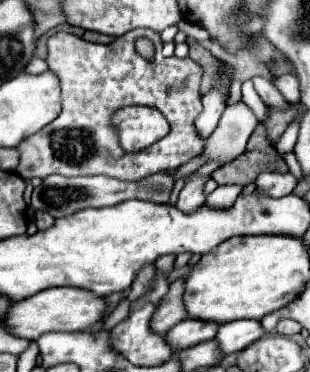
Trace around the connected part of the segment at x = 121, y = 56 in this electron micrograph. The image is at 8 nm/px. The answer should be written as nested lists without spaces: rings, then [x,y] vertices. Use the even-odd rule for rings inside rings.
[[[133,29],[109,45],[89,43],[73,33],[59,31],[49,37],[47,45],[47,63],[59,77],[63,109],[55,121],[19,143],[17,175],[23,179],[45,179],[53,173],[65,177],[107,175],[123,181],[139,181],[155,175],[157,171],[177,169],[203,151],[205,139],[195,129],[195,119],[203,111],[199,97],[203,69],[189,57],[163,57],[161,37],[157,31]],[[129,35],[131,39],[137,35],[137,39],[147,37],[153,41],[155,55],[151,61],[135,51],[135,41],[129,43]],[[129,105],[151,105],[159,109],[169,121],[171,131],[145,151],[125,153],[119,145],[115,129],[111,127],[111,115]]]

